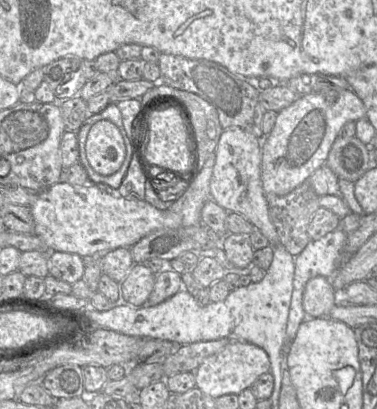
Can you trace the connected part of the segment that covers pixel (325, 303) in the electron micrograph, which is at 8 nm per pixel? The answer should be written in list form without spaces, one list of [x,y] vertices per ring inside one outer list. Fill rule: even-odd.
[[[315,276],[309,279],[303,292],[303,309],[306,317],[329,317],[335,305],[336,290],[331,284],[331,279]]]

